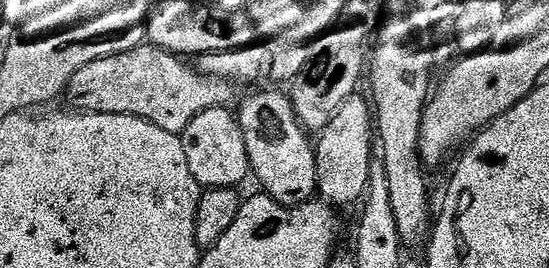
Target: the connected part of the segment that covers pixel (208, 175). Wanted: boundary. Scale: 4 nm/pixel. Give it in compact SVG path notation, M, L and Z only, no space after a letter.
M221 105L198 113L198 117L194 117L194 121L190 121L190 125L186 125L186 129L180 135L186 153L186 165L190 165L194 181L198 181L204 189L214 187L236 189L241 186L239 183L250 175L240 120L233 112L231 115L228 109L227 106Z

